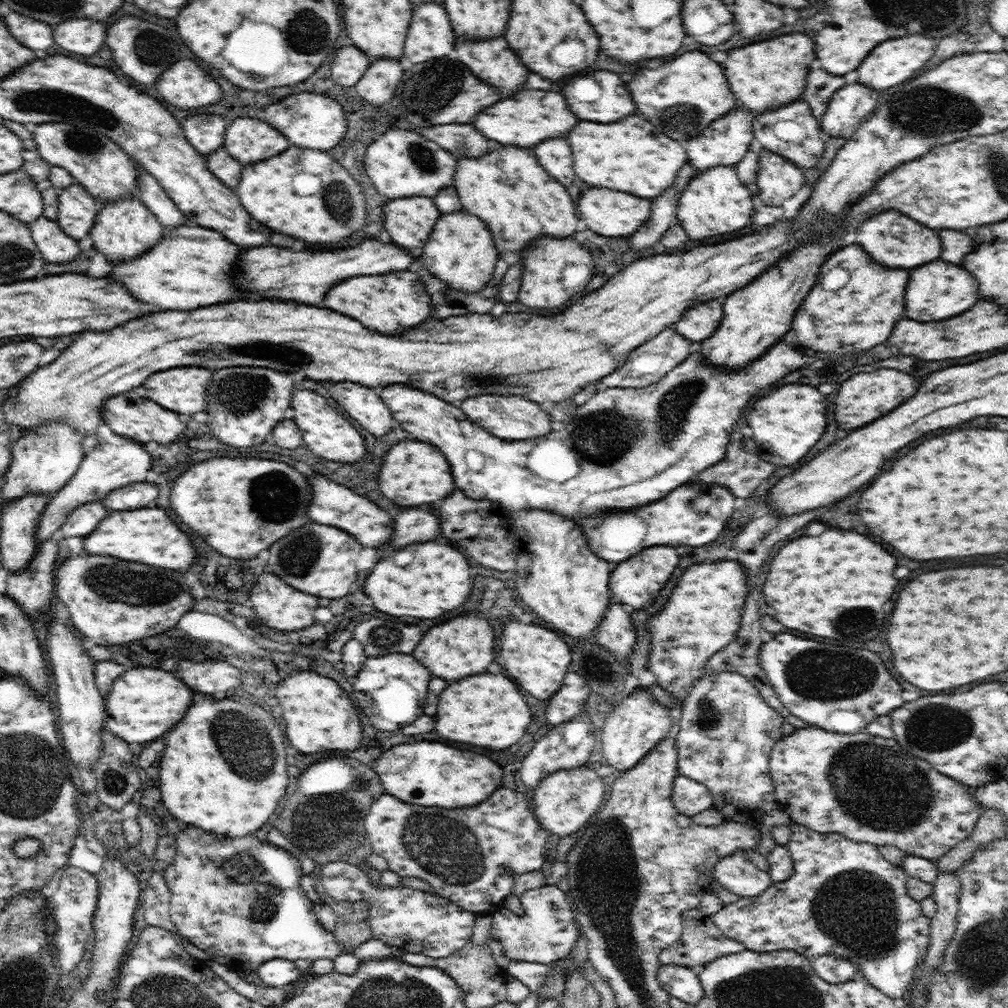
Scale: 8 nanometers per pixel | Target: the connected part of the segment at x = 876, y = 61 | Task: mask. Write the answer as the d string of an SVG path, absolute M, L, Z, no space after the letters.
M912 34L912 36L904 36L904 38L886 40L870 52L870 56L860 64L860 68L854 70L854 79L863 85L871 86L873 89L882 92L882 90L888 90L891 86L906 83L906 80L916 70L920 70L932 58L932 54L934 54L934 40L924 38L922 34L920 36Z

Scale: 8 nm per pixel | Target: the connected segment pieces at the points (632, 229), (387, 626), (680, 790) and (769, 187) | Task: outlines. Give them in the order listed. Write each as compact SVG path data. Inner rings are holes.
M588 188L586 192L580 194L578 200L580 218L588 224L590 230L594 230L594 234L602 234L602 236L630 237L648 220L650 206L652 206L650 200L642 200L618 190L598 190L598 188Z
M380 614L372 620L358 624L353 638L362 644L366 657L372 658L402 652L412 654L418 642L422 640L422 632L414 624L398 622L398 618Z
M682 774L674 780L671 798L676 810L689 817L714 807L706 786Z
M760 147L758 159L757 202L782 206L784 200L792 198L805 184L802 170L779 154Z

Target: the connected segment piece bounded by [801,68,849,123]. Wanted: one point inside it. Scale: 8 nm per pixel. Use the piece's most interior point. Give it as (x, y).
(820, 87)

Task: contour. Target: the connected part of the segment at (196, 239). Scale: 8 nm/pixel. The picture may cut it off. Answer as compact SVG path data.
M182 225L167 232L166 238L146 254L126 262L112 262L112 272L108 276L126 286L134 298L150 306L158 306L162 310L194 310L228 302L228 298L238 292L232 278L232 262L236 266L238 258L240 248L226 240L222 233L202 226Z

